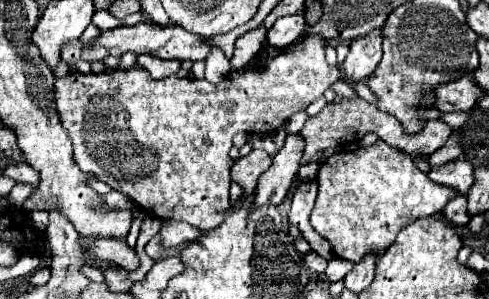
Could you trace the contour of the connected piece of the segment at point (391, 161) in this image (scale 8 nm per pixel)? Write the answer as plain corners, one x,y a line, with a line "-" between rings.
377,140
373,146
367,148
341,150
329,156
319,168
317,182
319,194
315,200
315,208
311,212
311,226
319,236
323,236
331,244
331,250
337,258
349,262
361,262
365,254
381,256
391,246
399,230
403,230
403,226
409,226
411,222
415,222
415,218
441,214
443,206
451,198
455,198
455,194
459,194
459,190
455,188
431,182
427,174
413,164
407,152
387,146
383,140

